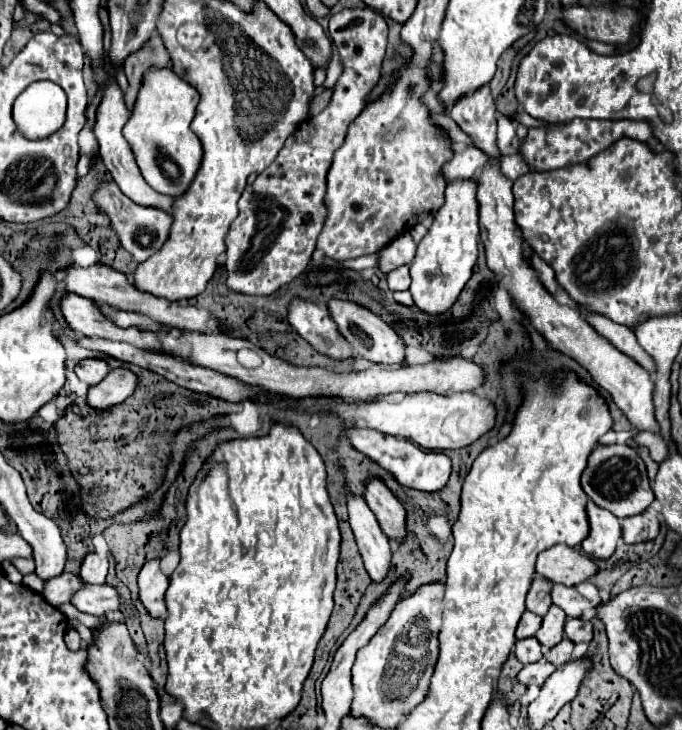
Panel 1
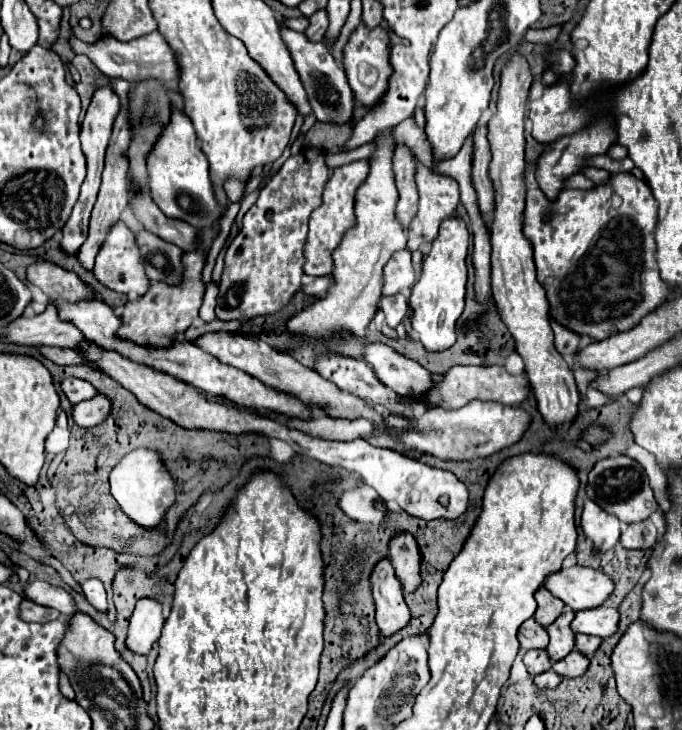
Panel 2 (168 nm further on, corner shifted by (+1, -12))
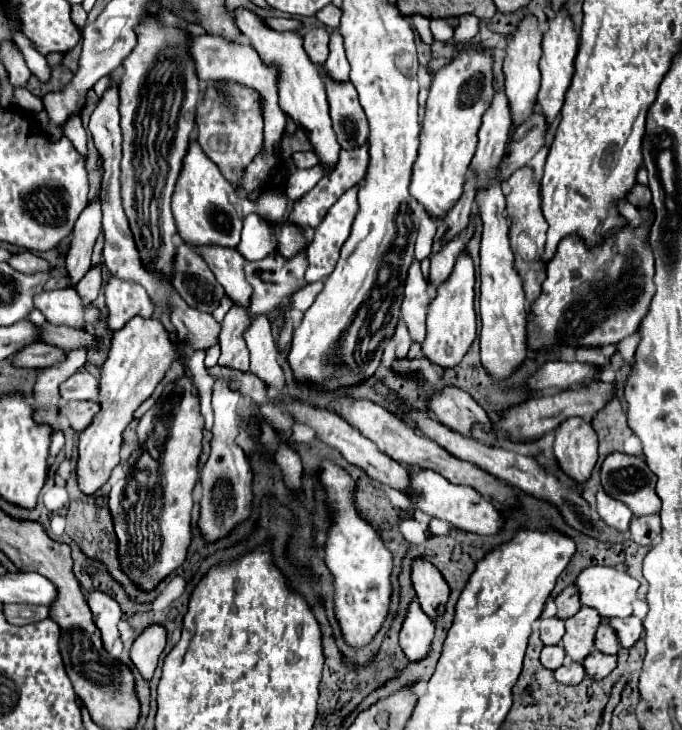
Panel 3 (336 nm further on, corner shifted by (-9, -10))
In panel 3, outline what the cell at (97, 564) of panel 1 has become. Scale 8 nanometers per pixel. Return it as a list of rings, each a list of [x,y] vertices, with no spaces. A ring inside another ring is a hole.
[[[98,590],[88,594],[88,606],[92,610],[94,624],[98,626],[100,634],[102,634],[102,644],[104,644],[106,652],[110,652],[118,638],[118,622],[122,618],[120,606],[108,594],[98,592]]]

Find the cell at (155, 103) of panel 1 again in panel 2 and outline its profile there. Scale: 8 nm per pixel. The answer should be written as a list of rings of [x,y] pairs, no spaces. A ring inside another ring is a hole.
[[[172,106],[170,122],[158,136],[158,142],[152,146],[152,152],[148,152],[146,164],[148,164],[150,196],[166,216],[188,220],[194,228],[212,226],[218,220],[222,208],[214,200],[212,182],[208,176],[208,160],[202,154],[200,146],[196,144],[196,132],[192,128],[190,118],[176,106]],[[184,196],[188,196],[192,202],[178,202],[178,198]]]

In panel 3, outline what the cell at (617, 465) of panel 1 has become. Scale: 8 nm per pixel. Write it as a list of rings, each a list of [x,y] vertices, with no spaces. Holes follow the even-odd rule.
[[[612,452],[606,456],[606,460],[602,464],[602,488],[608,496],[624,502],[636,516],[660,512],[660,498],[658,498],[654,486],[656,486],[656,476],[646,466],[644,458],[628,456],[622,452]]]

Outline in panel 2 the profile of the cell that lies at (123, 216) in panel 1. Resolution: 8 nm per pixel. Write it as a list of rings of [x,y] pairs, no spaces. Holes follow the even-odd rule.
[[[148,230],[134,232],[140,254],[144,256],[144,272],[150,280],[164,280],[168,284],[178,284],[182,274],[180,264],[180,248],[176,244],[160,240],[156,234]]]

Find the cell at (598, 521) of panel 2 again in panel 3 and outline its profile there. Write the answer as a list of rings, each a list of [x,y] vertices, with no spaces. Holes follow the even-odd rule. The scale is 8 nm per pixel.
[[[604,490],[598,492],[596,500],[598,500],[598,502],[596,502],[596,510],[598,510],[600,518],[602,518],[608,526],[626,532],[628,526],[630,526],[630,520],[632,520],[630,508],[628,508],[626,504],[622,504],[620,500],[610,498]]]

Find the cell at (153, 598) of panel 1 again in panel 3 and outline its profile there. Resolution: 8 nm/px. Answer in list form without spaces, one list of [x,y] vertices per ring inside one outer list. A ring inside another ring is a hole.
[[[152,624],[150,628],[146,628],[132,644],[130,660],[144,680],[152,680],[164,646],[166,646],[166,630],[164,626],[158,626],[158,624]]]

